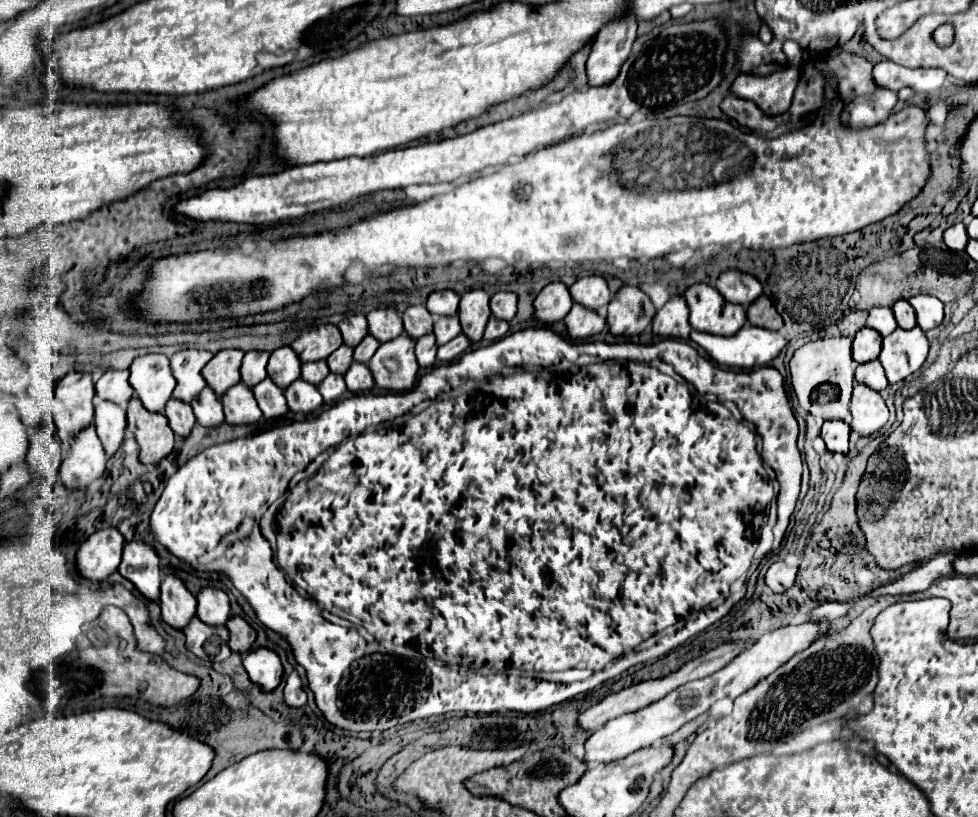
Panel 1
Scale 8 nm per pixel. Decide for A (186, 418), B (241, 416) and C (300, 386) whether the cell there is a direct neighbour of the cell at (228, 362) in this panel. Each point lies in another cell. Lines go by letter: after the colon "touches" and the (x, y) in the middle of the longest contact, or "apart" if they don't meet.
A: apart
B: touches (229, 388)
C: apart

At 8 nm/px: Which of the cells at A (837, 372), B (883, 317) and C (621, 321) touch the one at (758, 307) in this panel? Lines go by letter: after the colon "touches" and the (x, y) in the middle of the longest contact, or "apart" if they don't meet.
A: apart
B: apart
C: apart

